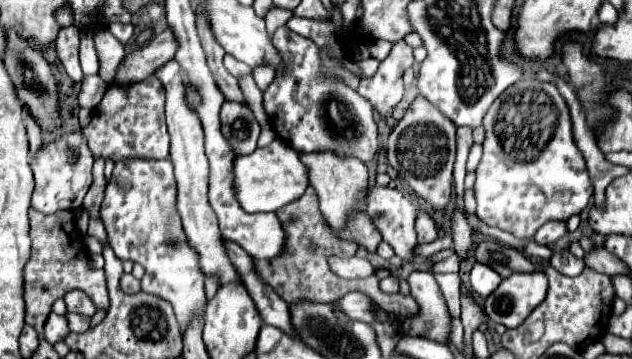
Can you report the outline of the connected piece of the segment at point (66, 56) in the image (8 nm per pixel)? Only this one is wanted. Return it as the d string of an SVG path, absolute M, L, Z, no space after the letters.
M76 26L61 28L55 40L55 52L59 62L65 66L66 73L75 80L83 80L83 72L79 62L80 32Z

